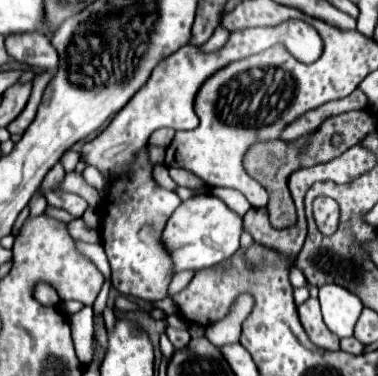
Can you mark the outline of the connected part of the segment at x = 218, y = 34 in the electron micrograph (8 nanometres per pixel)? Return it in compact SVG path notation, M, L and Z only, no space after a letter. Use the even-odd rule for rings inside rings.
M218 26L216 28L216 32L212 34L212 38L206 42L206 44L202 44L200 48L204 48L204 52L214 52L216 48L222 48L224 44L226 44L226 40L228 40L228 30L224 30L222 26Z

